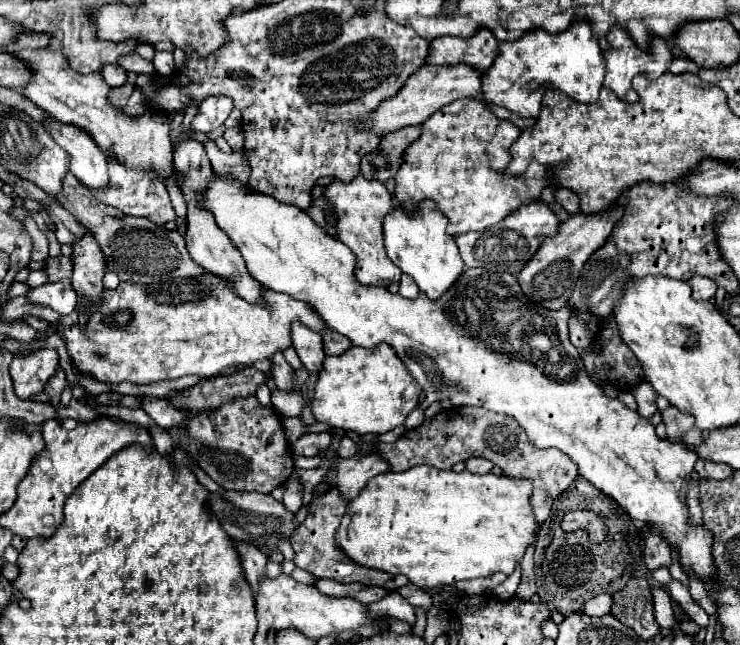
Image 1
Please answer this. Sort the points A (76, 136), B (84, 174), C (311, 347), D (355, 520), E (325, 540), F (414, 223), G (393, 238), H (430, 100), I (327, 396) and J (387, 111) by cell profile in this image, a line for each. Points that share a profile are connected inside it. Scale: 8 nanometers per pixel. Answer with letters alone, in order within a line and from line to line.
A B
C
D
E
F G
H J
I

